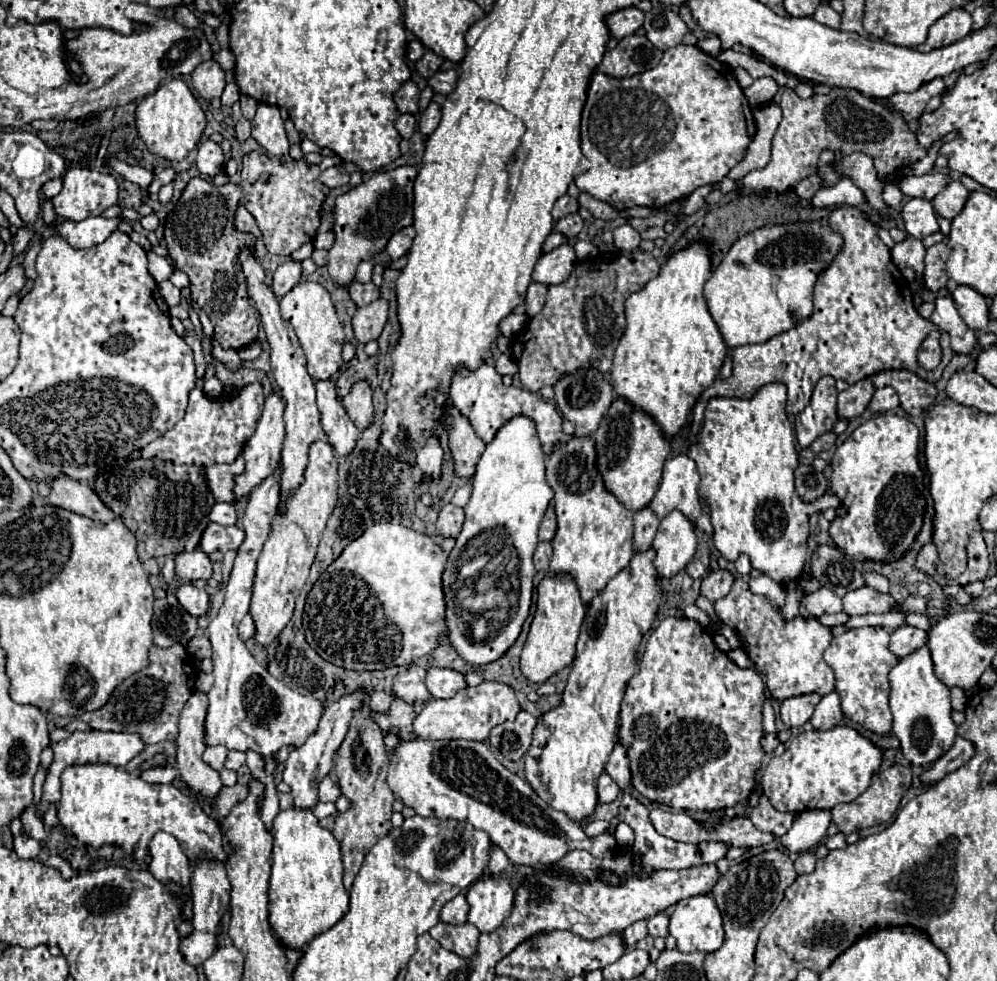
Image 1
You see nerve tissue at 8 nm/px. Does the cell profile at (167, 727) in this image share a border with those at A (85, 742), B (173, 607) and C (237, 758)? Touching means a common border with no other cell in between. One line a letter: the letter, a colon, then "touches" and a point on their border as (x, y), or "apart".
A: touches (121, 731)
B: touches (170, 646)
C: apart

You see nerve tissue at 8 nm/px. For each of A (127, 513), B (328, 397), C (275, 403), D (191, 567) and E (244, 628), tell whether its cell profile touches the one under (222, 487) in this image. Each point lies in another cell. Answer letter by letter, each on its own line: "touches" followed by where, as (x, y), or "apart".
A: touches (209, 485)
B: apart
C: touches (238, 476)
D: apart
E: apart

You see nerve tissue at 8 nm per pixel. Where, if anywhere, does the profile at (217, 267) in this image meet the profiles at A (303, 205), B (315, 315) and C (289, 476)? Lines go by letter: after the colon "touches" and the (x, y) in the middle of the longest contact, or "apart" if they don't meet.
A: touches (243, 193)
B: apart
C: touches (247, 285)

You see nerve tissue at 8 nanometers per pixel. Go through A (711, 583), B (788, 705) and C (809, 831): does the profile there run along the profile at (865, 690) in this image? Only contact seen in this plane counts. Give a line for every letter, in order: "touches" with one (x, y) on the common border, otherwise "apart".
A: apart
B: apart
C: apart

